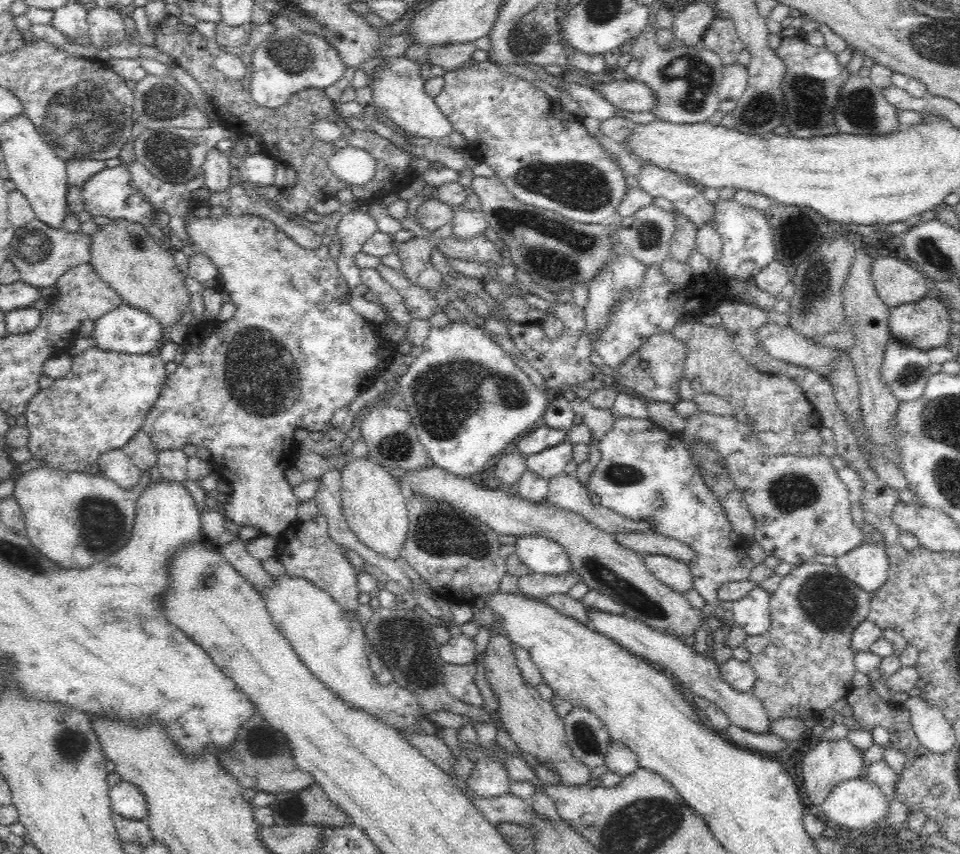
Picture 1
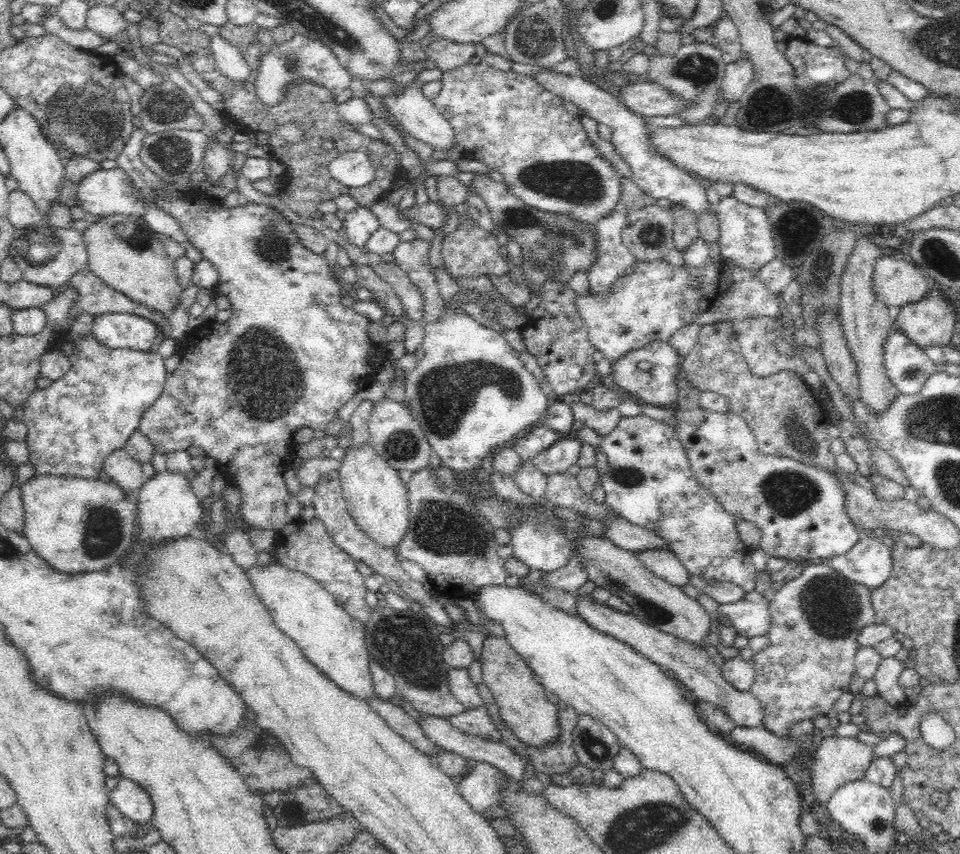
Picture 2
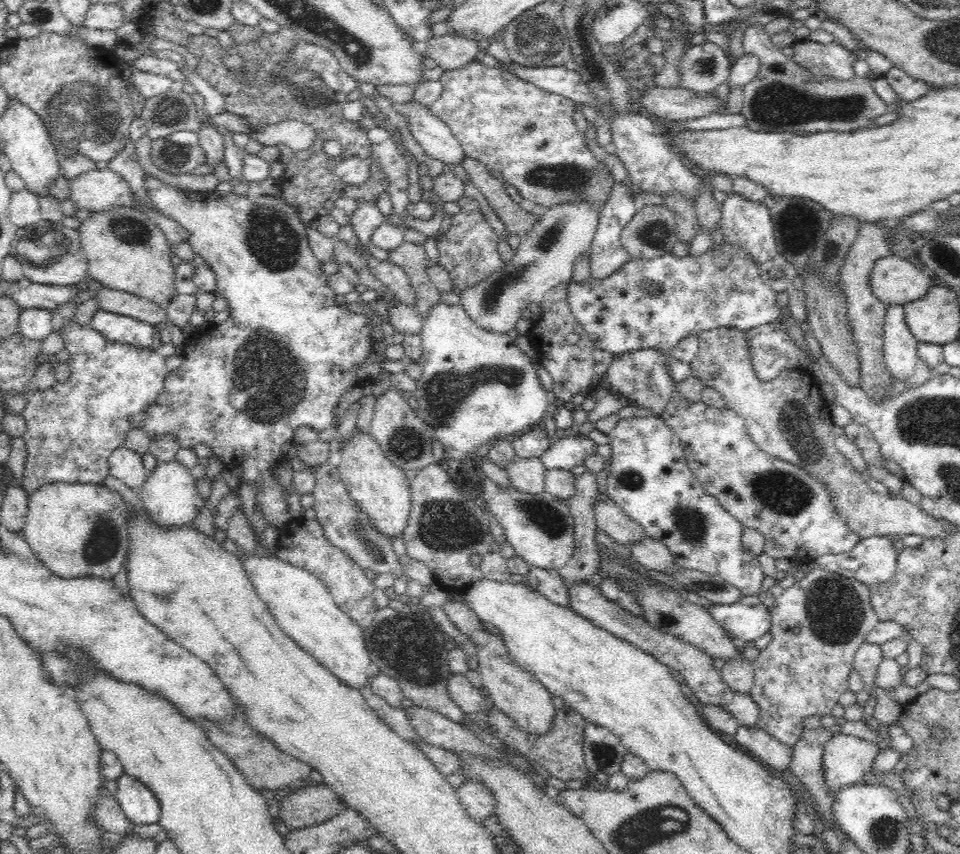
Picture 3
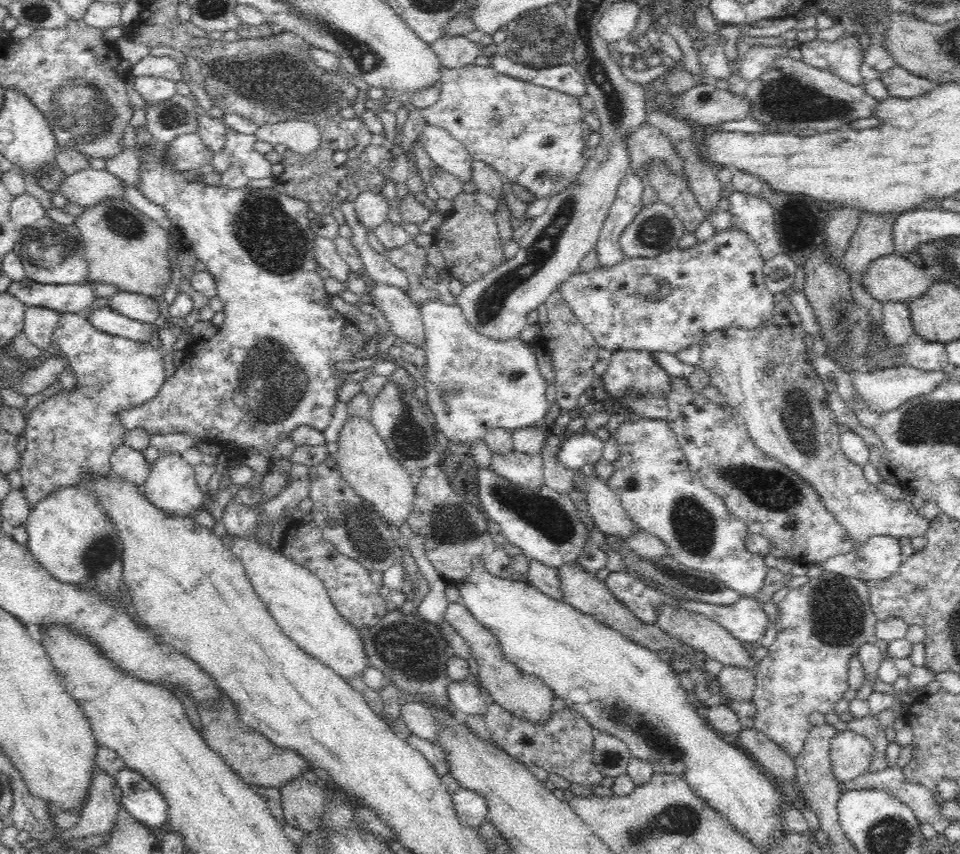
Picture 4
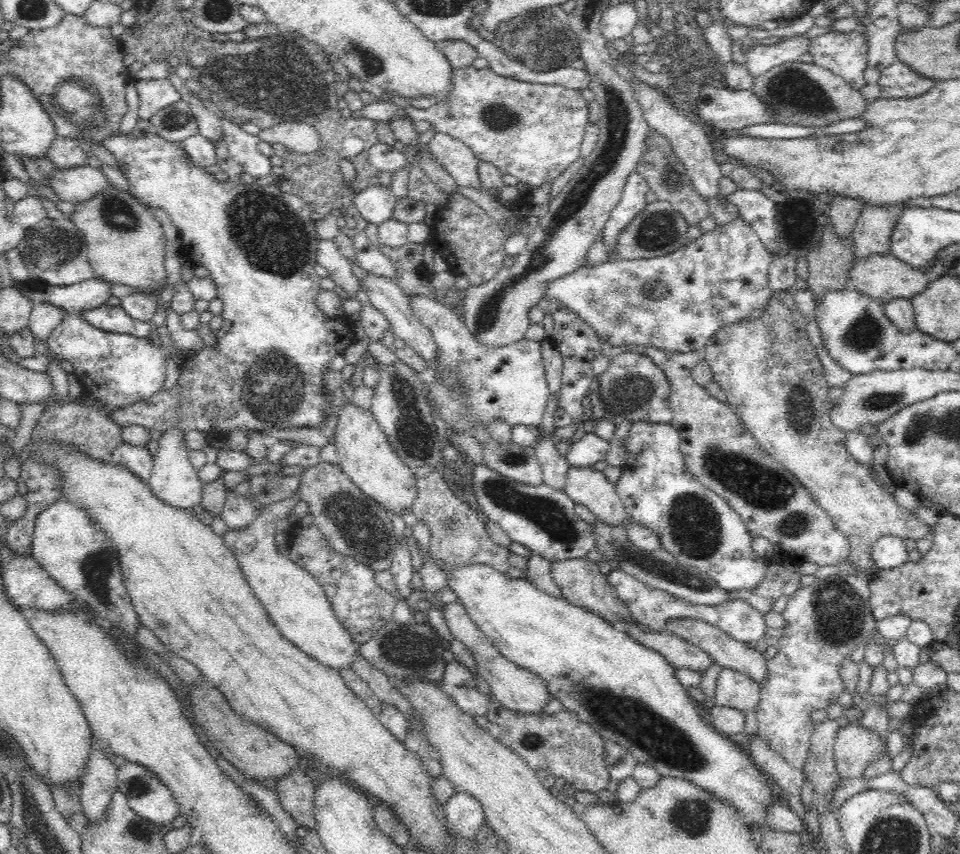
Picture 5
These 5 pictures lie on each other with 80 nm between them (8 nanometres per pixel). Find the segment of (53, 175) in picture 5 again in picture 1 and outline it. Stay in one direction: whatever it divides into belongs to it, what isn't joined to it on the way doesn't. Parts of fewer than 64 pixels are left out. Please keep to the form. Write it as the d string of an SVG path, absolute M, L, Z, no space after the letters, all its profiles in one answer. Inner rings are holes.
M124 165L116 166L116 168L104 168L104 170L96 172L81 186L81 197L83 210L89 212L92 217L102 216L110 219L110 221L124 219L128 222L140 223L154 238L154 241L170 255L180 249L180 245L176 241L168 240L167 233L155 228L152 223L154 208L152 208L144 193L140 193L136 187L132 186L130 173Z

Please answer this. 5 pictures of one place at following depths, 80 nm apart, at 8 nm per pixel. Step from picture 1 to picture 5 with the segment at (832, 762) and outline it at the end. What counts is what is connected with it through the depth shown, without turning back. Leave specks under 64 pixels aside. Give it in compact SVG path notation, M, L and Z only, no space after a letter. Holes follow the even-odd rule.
M859 723L842 727L836 735L833 757L839 778L858 778L878 759L892 759L886 739Z

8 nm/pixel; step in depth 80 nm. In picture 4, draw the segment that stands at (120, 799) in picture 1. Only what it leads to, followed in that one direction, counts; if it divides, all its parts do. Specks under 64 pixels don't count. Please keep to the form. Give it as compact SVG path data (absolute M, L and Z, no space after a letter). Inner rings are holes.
M124 766L113 777L121 790L124 808L136 820L153 829L162 827L167 822L169 817L167 800L143 774Z

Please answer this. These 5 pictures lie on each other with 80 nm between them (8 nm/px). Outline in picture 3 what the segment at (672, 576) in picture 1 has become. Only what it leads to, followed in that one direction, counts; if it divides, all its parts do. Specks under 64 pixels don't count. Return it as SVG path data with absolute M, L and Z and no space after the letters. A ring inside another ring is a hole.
M644 536L636 544L630 544L632 559L647 569L664 573L675 566L675 561L669 548L658 539Z

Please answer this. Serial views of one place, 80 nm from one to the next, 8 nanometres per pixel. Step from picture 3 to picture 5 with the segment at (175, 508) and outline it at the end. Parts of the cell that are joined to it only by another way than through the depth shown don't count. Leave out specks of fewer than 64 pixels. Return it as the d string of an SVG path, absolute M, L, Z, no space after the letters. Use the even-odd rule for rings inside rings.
M170 426L158 438L159 448L153 455L152 476L147 482L152 492L166 504L177 505L178 508L192 509L199 504L204 482L191 465L190 452L185 441L185 432L179 426Z

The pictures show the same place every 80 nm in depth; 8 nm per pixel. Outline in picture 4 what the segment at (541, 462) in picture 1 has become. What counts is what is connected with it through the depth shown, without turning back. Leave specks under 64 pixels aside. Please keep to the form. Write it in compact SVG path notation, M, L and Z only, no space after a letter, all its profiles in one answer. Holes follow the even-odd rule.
M587 432L583 435L574 434L564 437L561 450L555 455L566 465L566 468L576 471L585 464L597 463L603 458L603 450L604 441L595 433Z

